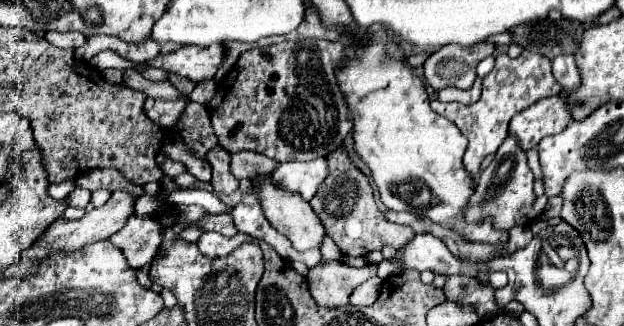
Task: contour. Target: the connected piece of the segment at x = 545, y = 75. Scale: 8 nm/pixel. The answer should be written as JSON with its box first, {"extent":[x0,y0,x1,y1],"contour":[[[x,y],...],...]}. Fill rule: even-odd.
{"extent":[430,51,562,175],"contour":[[[522,51],[516,59],[512,59],[506,53],[502,53],[496,57],[494,69],[484,77],[482,97],[476,103],[460,105],[460,103],[442,103],[442,101],[434,99],[430,105],[432,105],[432,111],[450,119],[462,131],[462,135],[468,137],[470,143],[468,143],[468,149],[464,155],[464,167],[472,175],[478,175],[482,159],[490,153],[496,153],[496,149],[508,137],[510,119],[516,113],[520,113],[522,109],[536,103],[538,99],[558,95],[560,91],[562,91],[562,87],[552,75],[552,63],[544,55],[538,55],[532,51]]]}

